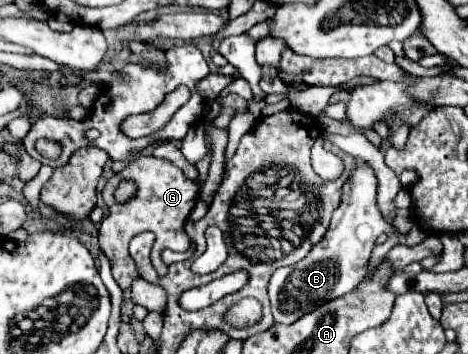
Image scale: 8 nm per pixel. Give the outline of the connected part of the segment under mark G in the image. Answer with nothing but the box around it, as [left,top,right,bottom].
[99,155,199,289]

